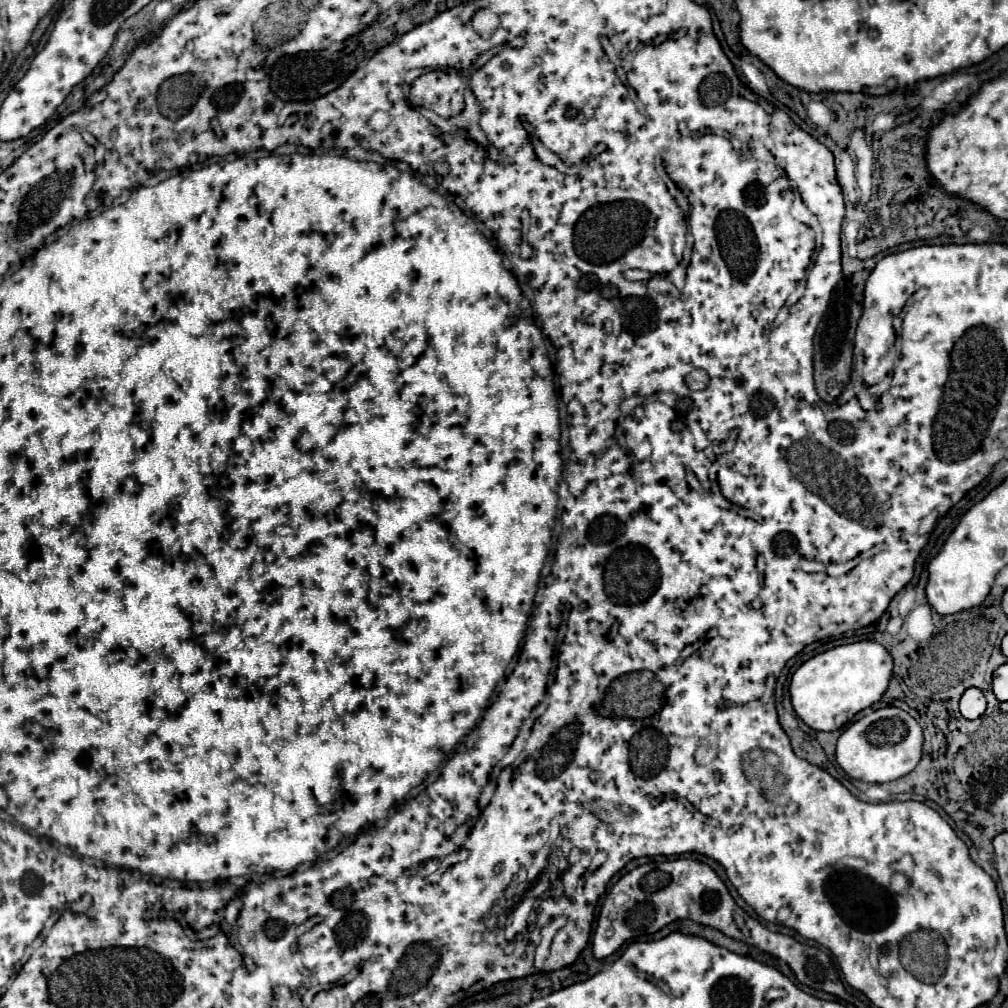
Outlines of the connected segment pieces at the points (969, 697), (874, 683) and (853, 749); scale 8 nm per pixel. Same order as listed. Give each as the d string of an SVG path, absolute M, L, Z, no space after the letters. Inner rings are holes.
M966 689L960 699L960 713L964 719L978 719L986 711L986 697L980 689Z
M858 641L852 645L840 645L830 651L824 651L812 659L808 659L804 665L796 669L790 681L790 701L796 711L796 715L814 731L834 731L840 729L844 723L840 719L852 719L858 711L870 707L872 703L880 701L882 693L888 687L888 681L892 677L892 657L890 653L878 645L876 641Z
M884 707L860 717L844 729L836 743L836 761L852 779L866 783L888 783L910 773L922 757L922 729L906 711Z

